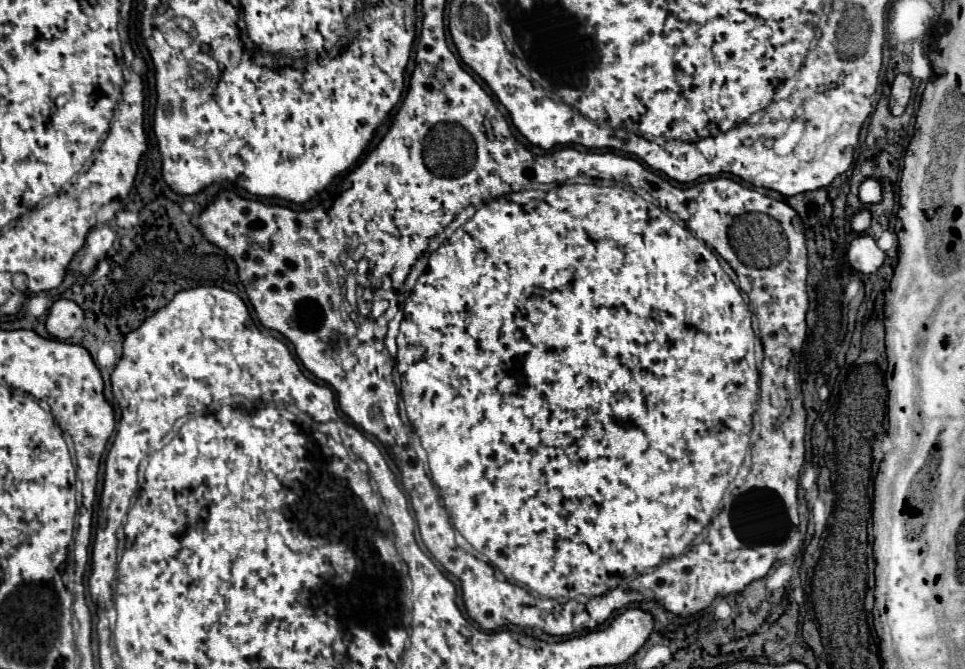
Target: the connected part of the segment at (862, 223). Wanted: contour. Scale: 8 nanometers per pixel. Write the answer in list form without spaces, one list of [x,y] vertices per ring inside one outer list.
[[[860,209],[860,211],[852,217],[850,227],[852,227],[854,233],[864,233],[864,231],[870,229],[870,223],[872,223],[872,215],[870,215],[870,211],[868,211],[868,209]]]

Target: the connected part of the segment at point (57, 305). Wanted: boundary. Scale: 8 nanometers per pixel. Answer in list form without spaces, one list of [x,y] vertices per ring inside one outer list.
[[[58,299],[48,311],[46,319],[46,331],[60,341],[66,341],[72,337],[72,333],[82,325],[84,311],[68,299]]]

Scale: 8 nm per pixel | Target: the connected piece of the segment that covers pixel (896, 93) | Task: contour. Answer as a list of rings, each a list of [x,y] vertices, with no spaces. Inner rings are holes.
[[[904,73],[896,75],[896,79],[892,83],[892,101],[894,103],[888,105],[892,115],[902,115],[904,113],[906,103],[910,99],[910,89],[912,89],[912,79],[908,75],[904,75]]]

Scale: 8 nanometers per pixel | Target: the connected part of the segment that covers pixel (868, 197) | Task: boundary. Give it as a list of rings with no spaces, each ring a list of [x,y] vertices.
[[[866,179],[862,185],[860,185],[860,201],[864,205],[870,205],[870,203],[880,203],[882,199],[882,187],[876,179]]]

